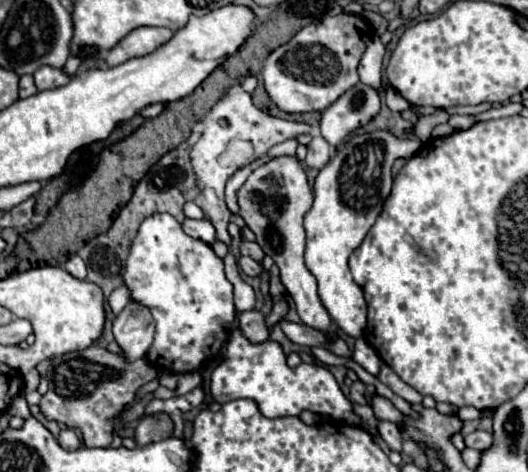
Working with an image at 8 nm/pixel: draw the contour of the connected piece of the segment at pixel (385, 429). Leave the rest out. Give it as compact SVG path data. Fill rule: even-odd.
M379 421L379 435L383 437L383 441L389 445L391 451L401 451L403 447L403 437L401 437L401 431L395 423L389 423L389 421Z

